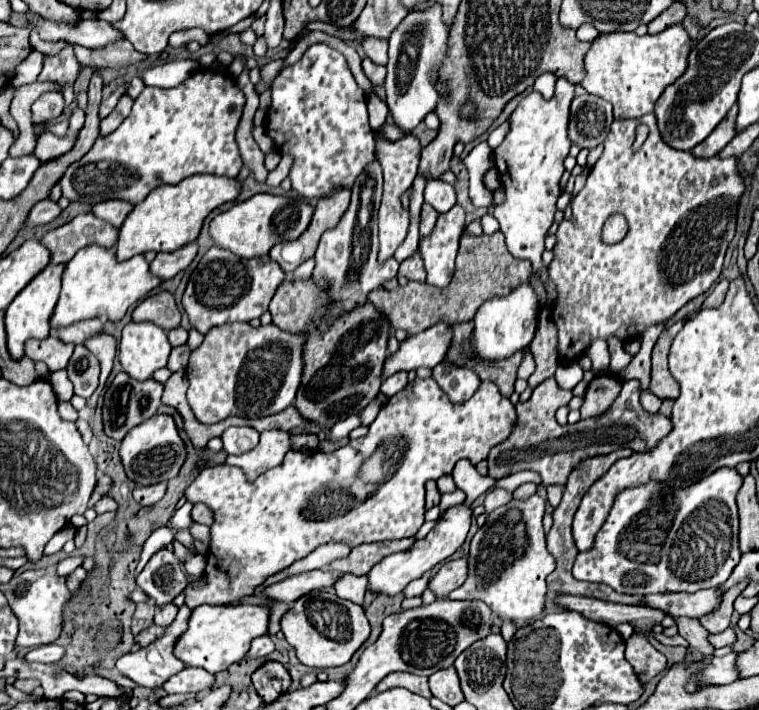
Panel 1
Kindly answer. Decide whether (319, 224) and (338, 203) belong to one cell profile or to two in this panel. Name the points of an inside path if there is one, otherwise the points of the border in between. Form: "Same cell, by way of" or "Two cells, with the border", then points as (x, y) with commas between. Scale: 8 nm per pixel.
Same cell, by way of (329, 214)

